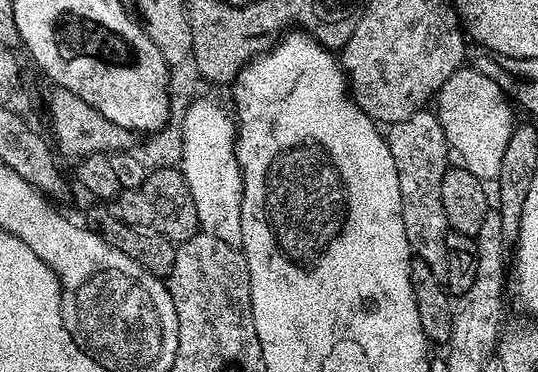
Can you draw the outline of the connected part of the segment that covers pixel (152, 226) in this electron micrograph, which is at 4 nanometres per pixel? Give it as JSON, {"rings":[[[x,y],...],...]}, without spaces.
{"rings":[[[178,168],[148,172],[141,189],[124,189],[110,202],[109,208],[129,227],[144,229],[146,233],[160,233],[176,243],[187,241],[200,232],[197,203],[189,195],[189,187]]]}

